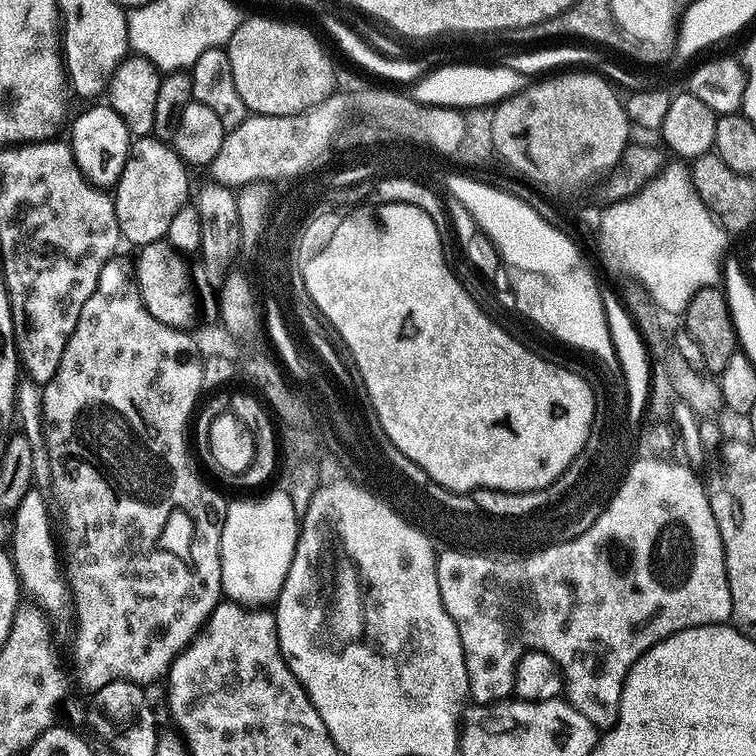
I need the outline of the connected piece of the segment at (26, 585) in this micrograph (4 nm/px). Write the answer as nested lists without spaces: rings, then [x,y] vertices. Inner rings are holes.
[[[32,488],[22,498],[17,509],[14,511],[14,532],[12,534],[12,548],[10,555],[16,568],[16,574],[20,579],[23,591],[31,596],[37,603],[47,606],[63,600],[67,595],[67,587],[62,577],[62,570],[58,568],[58,548],[54,546],[48,510],[44,500],[45,495]]]

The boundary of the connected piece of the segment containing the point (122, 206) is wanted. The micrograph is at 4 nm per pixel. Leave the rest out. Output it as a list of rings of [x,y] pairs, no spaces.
[[[152,134],[133,139],[126,166],[114,185],[120,235],[127,243],[129,240],[135,246],[143,246],[167,237],[174,214],[178,214],[190,200],[188,172],[189,165],[180,159],[171,143]]]

